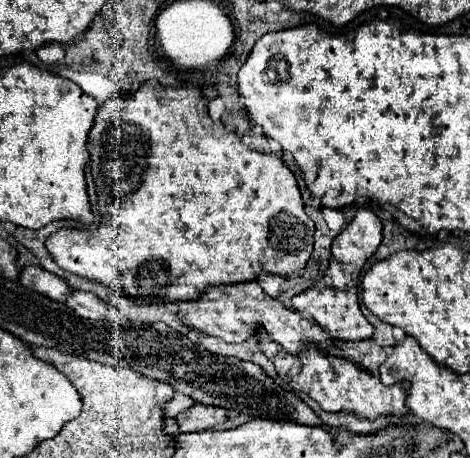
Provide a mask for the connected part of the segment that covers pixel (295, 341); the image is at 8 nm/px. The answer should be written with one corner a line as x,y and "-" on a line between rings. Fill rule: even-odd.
251,280
251,284
215,284
215,288
207,288
207,292
199,296
199,300
181,300
173,304
177,306
177,318
185,326
221,338
225,342
245,342
257,326
263,326
271,340
291,354
299,352
307,342
317,344
319,350
327,350
331,346
331,336
325,330
321,330
303,314
291,312
279,300
267,296
257,280

